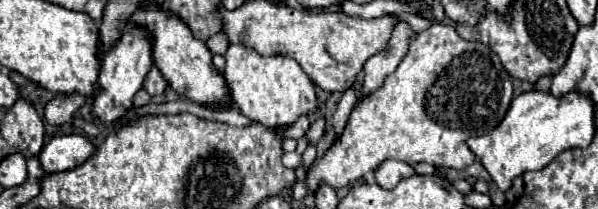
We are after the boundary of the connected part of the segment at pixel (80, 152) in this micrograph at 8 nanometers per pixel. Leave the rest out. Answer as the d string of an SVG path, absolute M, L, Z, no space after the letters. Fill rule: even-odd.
M68 134L68 136L52 138L42 148L38 160L46 174L54 174L54 172L74 170L76 166L84 164L92 156L92 152L94 146L86 138L78 134Z

